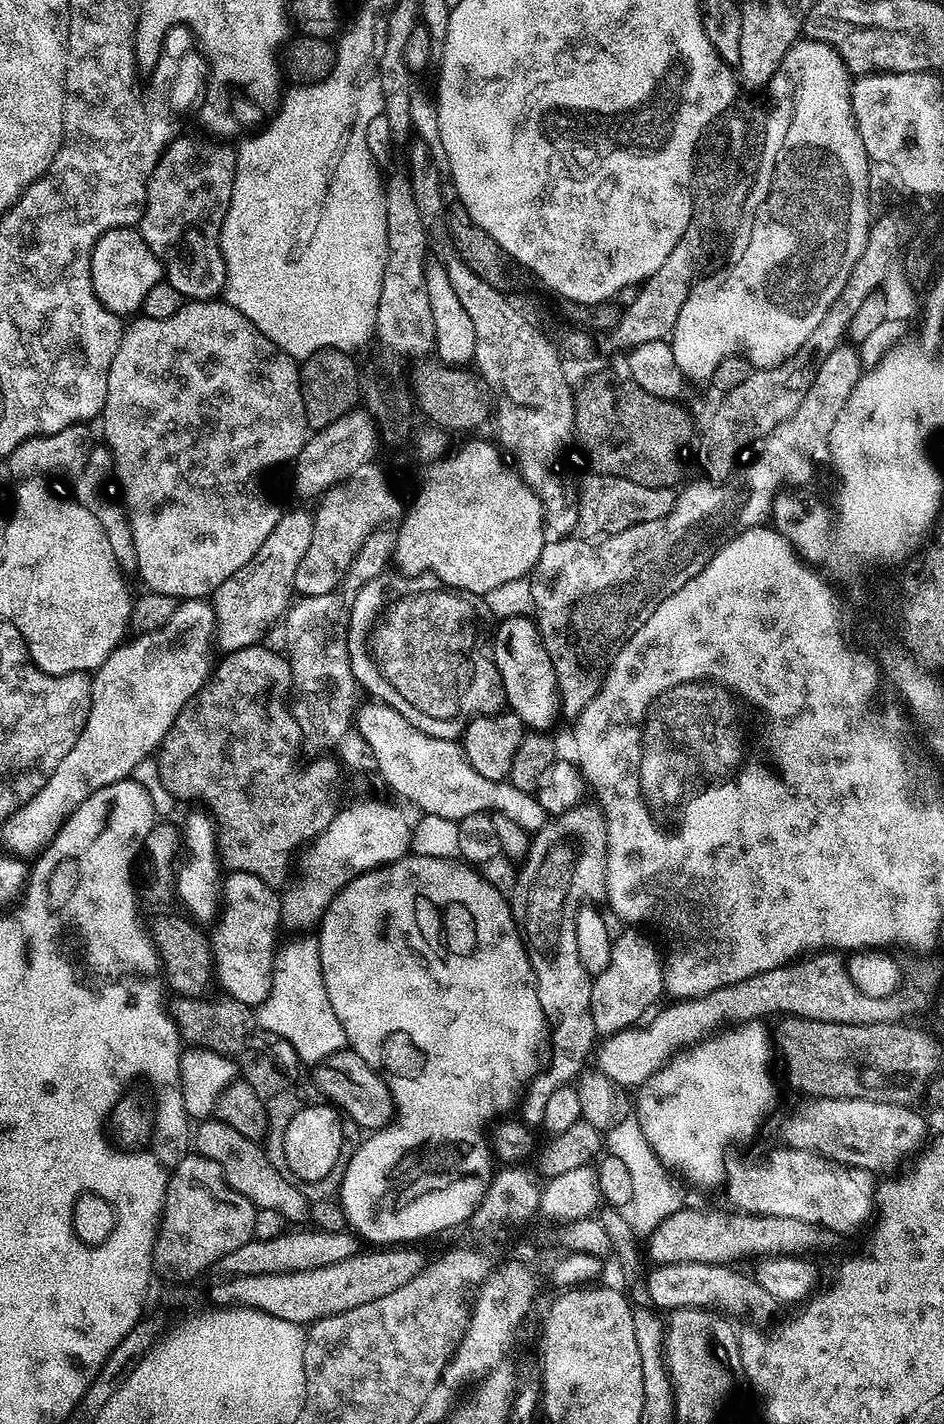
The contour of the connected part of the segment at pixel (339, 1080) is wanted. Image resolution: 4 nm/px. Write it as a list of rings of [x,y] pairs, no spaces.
[[[347,1046],[340,1052],[330,1054],[326,1059],[315,1065],[314,1088],[317,1093],[321,1092],[321,1094],[324,1095],[321,1097],[323,1097],[328,1104],[335,1105],[351,1123],[355,1124],[357,1129],[375,1130],[377,1128],[384,1128],[392,1123],[394,1119],[392,1095],[386,1086],[386,1082],[373,1068],[366,1066],[366,1062],[362,1062],[362,1058],[358,1058],[358,1054]]]

